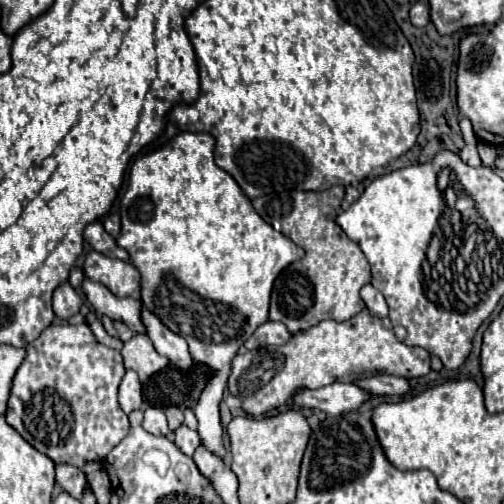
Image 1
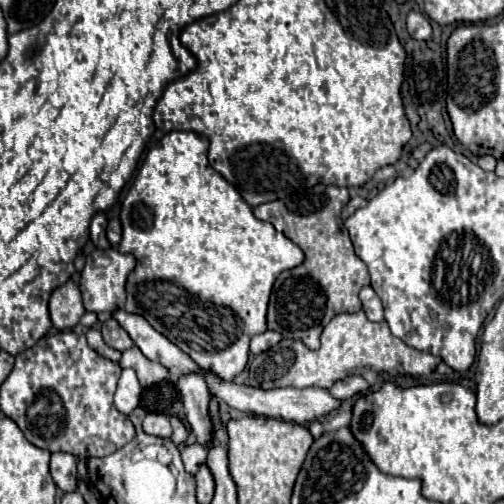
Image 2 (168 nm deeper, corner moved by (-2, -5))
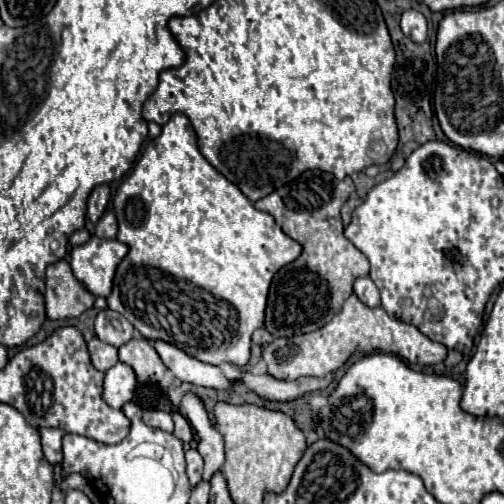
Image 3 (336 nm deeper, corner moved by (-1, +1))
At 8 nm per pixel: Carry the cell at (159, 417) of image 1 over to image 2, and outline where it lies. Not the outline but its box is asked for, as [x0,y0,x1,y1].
[144,414,172,438]

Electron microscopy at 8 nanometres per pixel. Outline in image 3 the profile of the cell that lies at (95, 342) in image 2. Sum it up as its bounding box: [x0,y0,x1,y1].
[87,336,119,372]

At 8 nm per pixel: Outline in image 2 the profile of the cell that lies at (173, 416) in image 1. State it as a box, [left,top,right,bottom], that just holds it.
[170,416,188,446]

